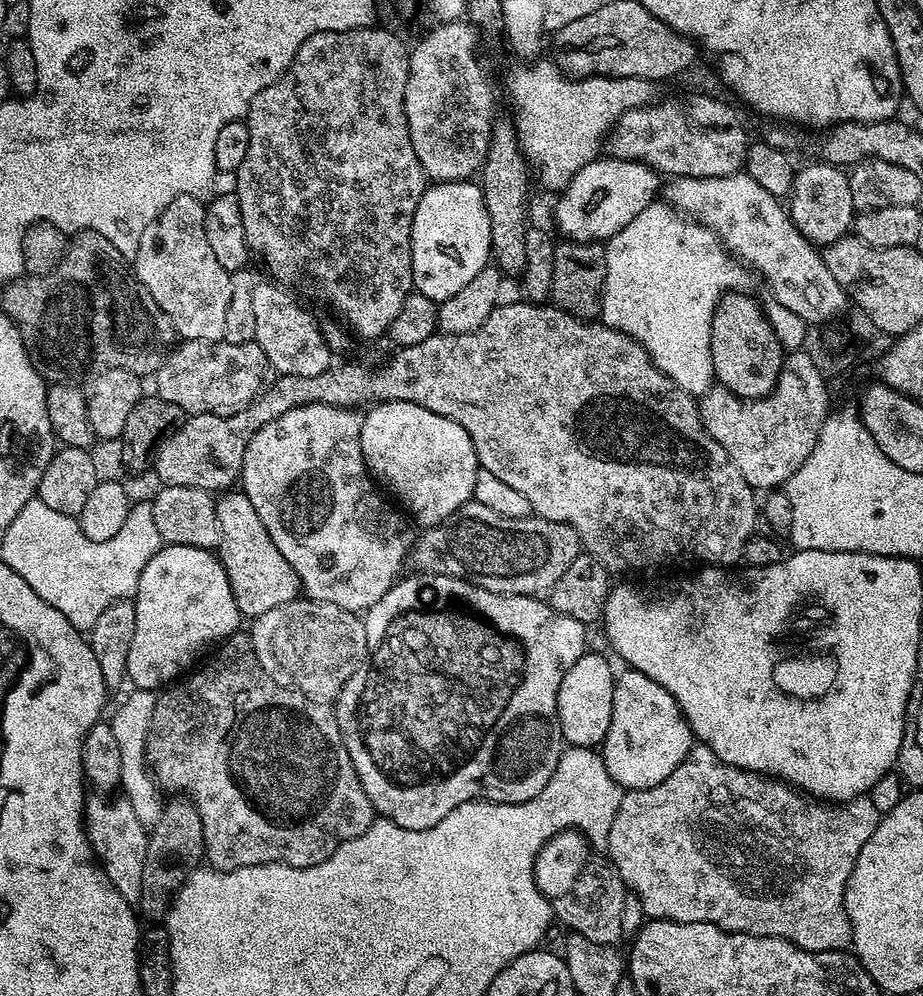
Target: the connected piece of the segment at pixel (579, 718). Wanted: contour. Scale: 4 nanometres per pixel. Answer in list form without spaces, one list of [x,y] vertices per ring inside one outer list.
[[[592,650],[585,651],[578,662],[566,670],[566,678],[562,678],[562,686],[558,686],[556,699],[556,719],[560,721],[565,745],[574,748],[596,748],[603,745],[606,730],[610,730],[615,685],[616,676],[607,658]]]

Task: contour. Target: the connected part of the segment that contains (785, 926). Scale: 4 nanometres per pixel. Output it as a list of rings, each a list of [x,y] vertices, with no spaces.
[[[697,743],[690,750],[690,754],[686,754],[686,758],[682,762],[682,766],[678,766],[678,770],[674,770],[674,774],[670,774],[670,778],[666,778],[666,782],[658,782],[658,786],[650,786],[646,790],[628,790],[625,791],[622,802],[618,806],[618,814],[614,814],[614,822],[610,826],[610,838],[608,839],[608,847],[606,849],[607,859],[618,870],[618,874],[624,880],[624,886],[629,893],[640,903],[640,908],[645,912],[645,917],[654,920],[673,920],[674,922],[706,922],[718,926],[727,932],[741,932],[742,934],[750,934],[751,936],[777,936],[783,940],[789,940],[792,944],[798,945],[802,950],[810,950],[811,952],[843,952],[852,943],[852,927],[850,926],[850,918],[844,909],[844,891],[846,890],[846,882],[850,878],[850,870],[854,870],[854,862],[858,862],[858,853],[861,852],[862,846],[866,846],[866,842],[870,838],[870,834],[874,834],[874,830],[880,825],[881,809],[876,809],[876,804],[867,795],[855,796],[852,800],[843,801],[842,806],[837,806],[832,802],[821,802],[815,798],[809,799],[805,793],[799,788],[793,788],[792,785],[784,783],[783,780],[777,780],[770,776],[762,776],[759,772],[743,772],[741,768],[730,766],[726,762],[722,762],[722,758],[718,758],[718,754],[714,754],[714,750],[707,748],[705,744]]]

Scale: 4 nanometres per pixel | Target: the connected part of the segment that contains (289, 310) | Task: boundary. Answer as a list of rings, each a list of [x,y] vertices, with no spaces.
[[[257,282],[253,290],[252,304],[255,313],[254,334],[256,336],[254,343],[262,350],[262,354],[266,354],[273,373],[281,376],[314,378],[318,374],[322,374],[327,368],[331,368],[334,363],[334,353],[328,347],[321,325],[316,325],[315,318],[295,300],[297,297],[289,289],[281,288],[275,282],[267,283]]]

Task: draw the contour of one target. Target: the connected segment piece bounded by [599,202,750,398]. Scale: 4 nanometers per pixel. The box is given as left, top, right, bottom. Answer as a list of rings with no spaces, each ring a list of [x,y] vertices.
[[[654,202],[650,206],[646,206],[646,210],[642,210],[642,214],[638,214],[638,218],[634,218],[634,222],[622,226],[622,230],[618,230],[618,234],[614,234],[606,241],[604,257],[606,258],[606,278],[604,279],[604,292],[600,296],[599,319],[607,328],[613,328],[637,340],[650,354],[654,366],[658,366],[658,370],[662,370],[662,374],[669,376],[682,390],[686,390],[694,398],[703,396],[714,384],[712,355],[710,354],[712,319],[716,313],[716,308],[720,304],[721,296],[726,295],[727,292],[743,292],[749,287],[747,285],[748,276],[750,277],[749,269],[741,264],[740,261],[721,244],[716,233],[685,218],[667,202]]]

